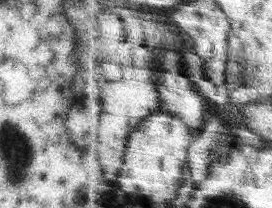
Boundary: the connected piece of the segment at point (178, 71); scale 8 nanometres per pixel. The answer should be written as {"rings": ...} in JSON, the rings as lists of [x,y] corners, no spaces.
{"rings":[[[167,49],[166,57],[160,57],[165,64],[161,62],[162,76],[157,88],[162,95],[163,109],[180,117],[198,136],[207,124],[205,113],[208,99],[185,74],[181,58],[177,49]]]}

